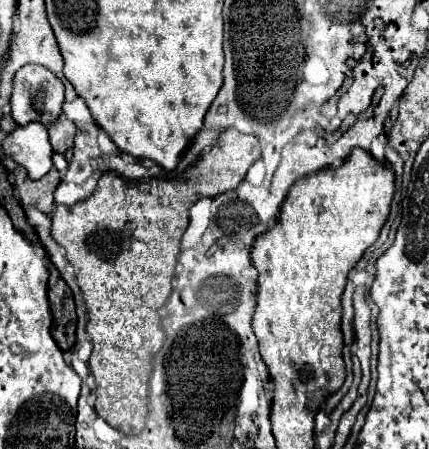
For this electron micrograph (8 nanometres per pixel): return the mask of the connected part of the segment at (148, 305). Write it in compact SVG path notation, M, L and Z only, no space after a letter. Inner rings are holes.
M229 127L225 129L221 135L219 135L219 141L211 147L209 153L203 153L197 163L193 167L189 167L181 179L149 179L149 181L141 181L141 183L135 183L135 181L129 181L117 173L103 173L95 191L85 197L83 201L75 203L75 205L57 205L51 213L51 221L53 221L53 227L51 227L51 237L65 249L65 257L67 261L73 265L75 269L75 277L77 277L77 285L81 287L83 295L85 295L85 303L87 303L87 313L89 313L89 321L87 321L87 333L91 337L91 343L93 343L93 353L89 357L89 371L91 375L95 377L95 411L99 417L103 417L111 427L119 429L121 433L139 433L143 427L145 427L145 419L147 419L147 381L149 381L149 375L151 375L151 359L153 355L161 349L163 341L165 341L165 333L161 329L161 317L159 317L159 309L165 305L169 293L171 293L171 279L173 279L173 273L175 273L175 263L177 263L177 253L179 253L179 243L181 243L181 237L189 225L189 207L201 199L201 197L215 197L219 193L225 193L225 191L231 191L235 189L241 179L245 177L247 169L261 157L261 145L259 145L259 139L255 135L245 135L245 133L239 133L237 129Z

